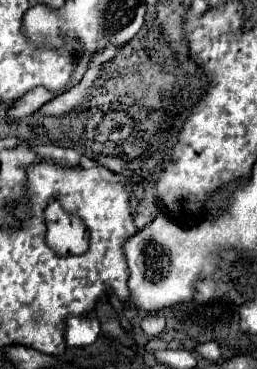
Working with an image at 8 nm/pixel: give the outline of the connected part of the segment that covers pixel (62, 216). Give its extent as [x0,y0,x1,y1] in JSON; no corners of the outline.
[45,197,87,255]

